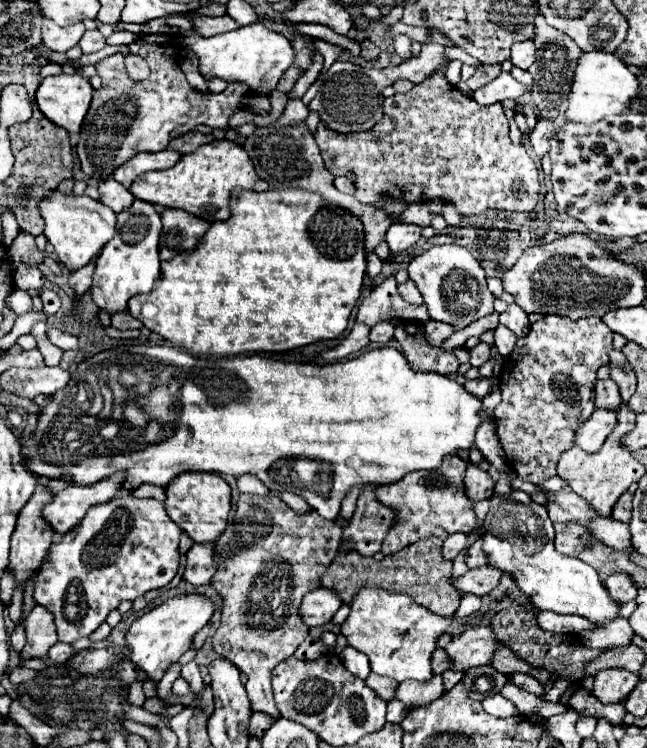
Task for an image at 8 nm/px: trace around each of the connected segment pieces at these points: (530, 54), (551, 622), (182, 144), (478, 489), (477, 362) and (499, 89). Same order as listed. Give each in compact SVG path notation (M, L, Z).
M532 40L514 44L514 46L512 46L512 56L510 56L510 60L512 60L514 66L518 66L518 68L522 68L522 70L528 70L528 68L534 64L534 60L536 60L536 48L534 48Z
M540 612L536 614L538 624L548 630L548 632L556 632L556 634L580 634L586 628L594 628L586 618L580 616L564 616L564 614L554 614L554 612Z
M190 130L190 132L186 132L184 136L172 140L170 146L176 148L178 152L188 154L188 152L194 152L200 144L206 144L206 142L212 142L212 140L214 140L214 136L206 136L206 134L200 134L198 130Z
M470 464L464 476L464 492L470 500L486 500L492 494L492 478L488 476L488 472L480 470L476 464Z
M480 342L478 346L474 346L472 350L470 350L470 364L474 366L474 368L478 368L478 366L482 366L488 358L490 358L490 346L488 344L484 344L484 342Z
M502 72L496 80L482 86L480 90L476 90L472 94L472 98L482 106L490 106L490 104L496 104L496 102L504 102L508 98L516 100L516 98L524 96L526 92L528 92L528 86L514 80L508 72Z

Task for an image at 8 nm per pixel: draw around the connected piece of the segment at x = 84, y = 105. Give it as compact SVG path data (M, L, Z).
M80 74L46 76L36 90L36 104L50 122L74 134L90 108L92 92L90 82Z

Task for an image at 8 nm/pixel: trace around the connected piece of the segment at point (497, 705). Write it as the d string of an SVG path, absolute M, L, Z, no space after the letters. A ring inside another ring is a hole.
M496 694L496 696L488 696L484 700L484 710L496 718L508 718L514 714L514 704L510 700L502 698L500 694Z

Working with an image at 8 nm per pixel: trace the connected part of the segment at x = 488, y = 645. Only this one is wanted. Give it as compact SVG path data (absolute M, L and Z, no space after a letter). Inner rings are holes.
M468 628L464 634L452 638L452 642L444 648L448 658L452 660L452 670L466 672L468 668L490 664L490 658L500 642L492 636L492 628Z

